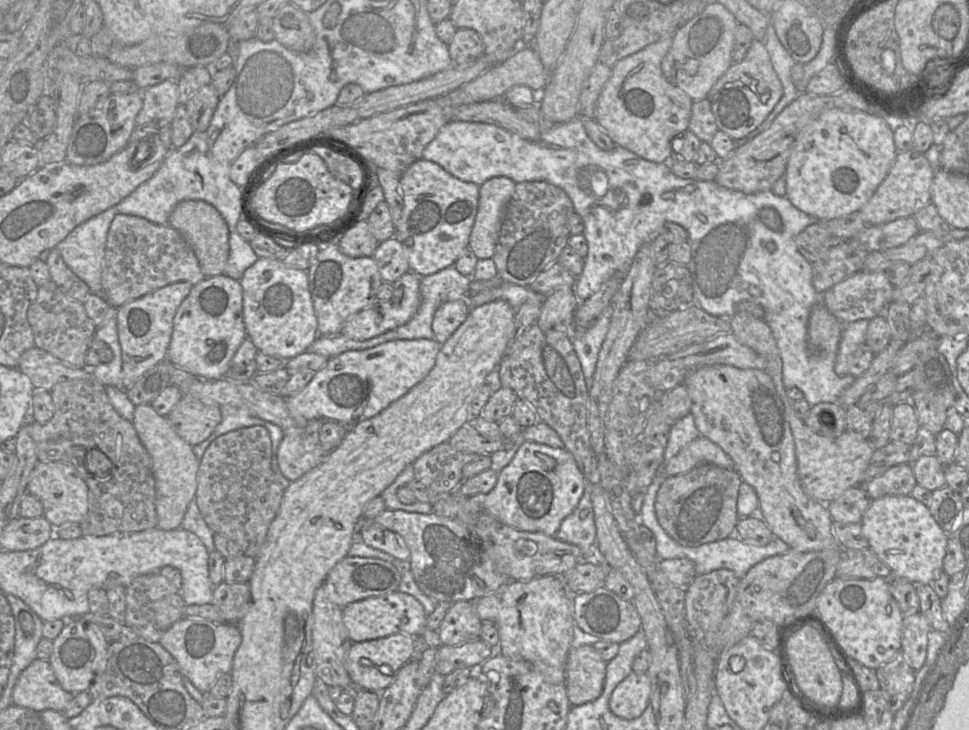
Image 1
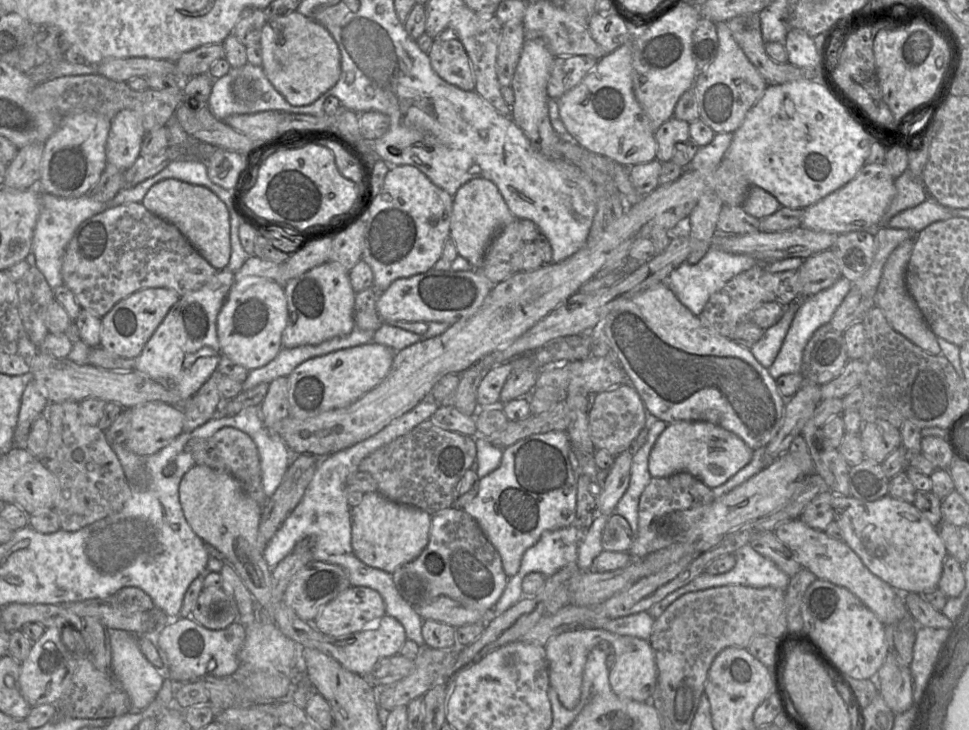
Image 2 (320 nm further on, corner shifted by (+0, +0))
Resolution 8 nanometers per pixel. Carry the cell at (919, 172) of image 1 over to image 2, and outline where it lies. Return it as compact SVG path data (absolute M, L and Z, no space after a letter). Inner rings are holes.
M865 164L847 184L804 209L800 227L835 234L866 230L875 236L875 230L880 229L878 221L895 195L894 180L884 164Z

